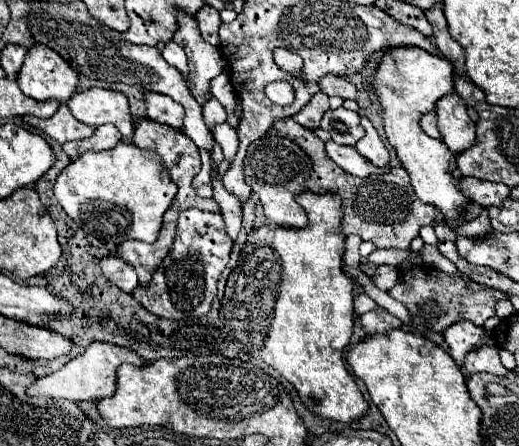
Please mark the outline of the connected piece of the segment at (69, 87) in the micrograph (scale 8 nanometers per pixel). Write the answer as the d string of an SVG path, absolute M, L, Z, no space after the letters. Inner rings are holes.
M32 44L16 82L30 98L58 98L60 102L66 102L76 92L78 76L60 54L42 44Z

